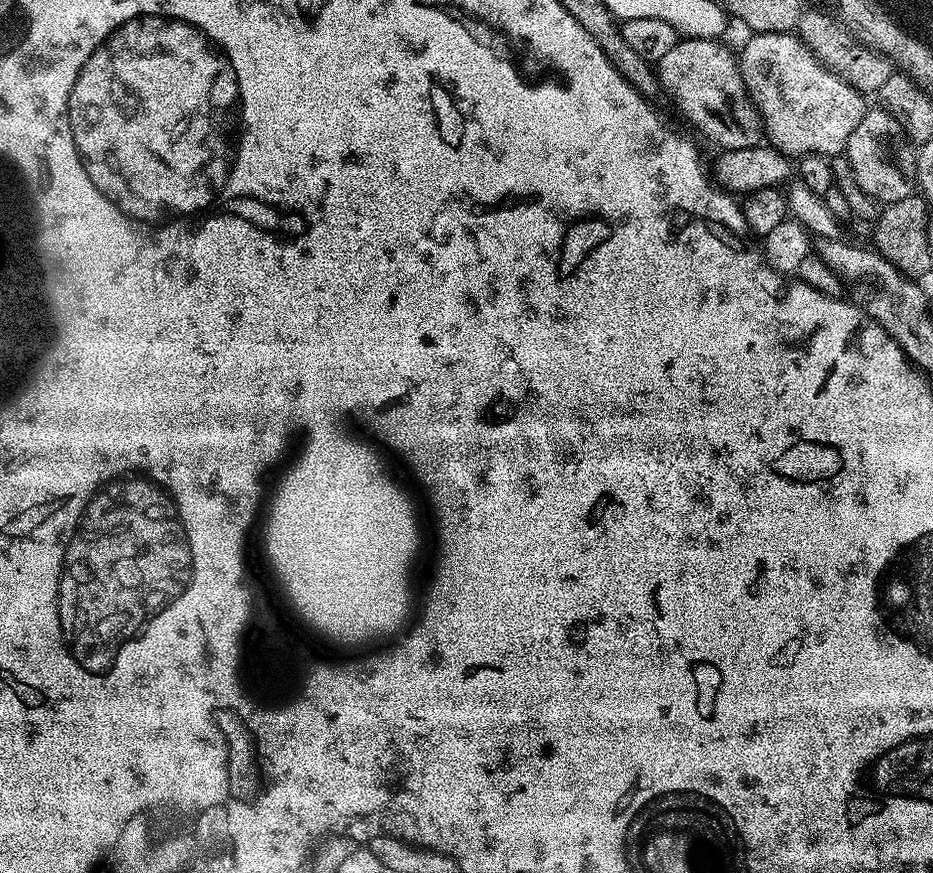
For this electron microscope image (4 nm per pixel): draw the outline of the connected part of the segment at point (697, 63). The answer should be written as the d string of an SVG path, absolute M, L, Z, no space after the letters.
M687 38L677 39L676 44L673 49L669 50L665 56L660 60L655 61L654 67L656 69L656 77L660 80L660 86L663 95L669 96L670 99L676 103L676 108L701 132L702 135L706 136L708 139L713 140L717 144L717 149L720 150L742 150L743 148L755 148L761 143L762 137L764 136L764 126L760 122L760 112L753 104L752 99L748 97L748 87L744 85L744 79L740 73L740 61L738 59L737 53L735 51L731 52L730 49L724 45L724 42L720 40L690 40Z

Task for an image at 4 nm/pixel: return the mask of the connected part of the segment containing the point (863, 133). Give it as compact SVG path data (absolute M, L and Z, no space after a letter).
M883 106L869 107L864 113L862 122L854 126L850 142L846 149L846 159L853 168L858 186L870 198L887 206L917 191L916 155L904 127L895 116L891 116Z

